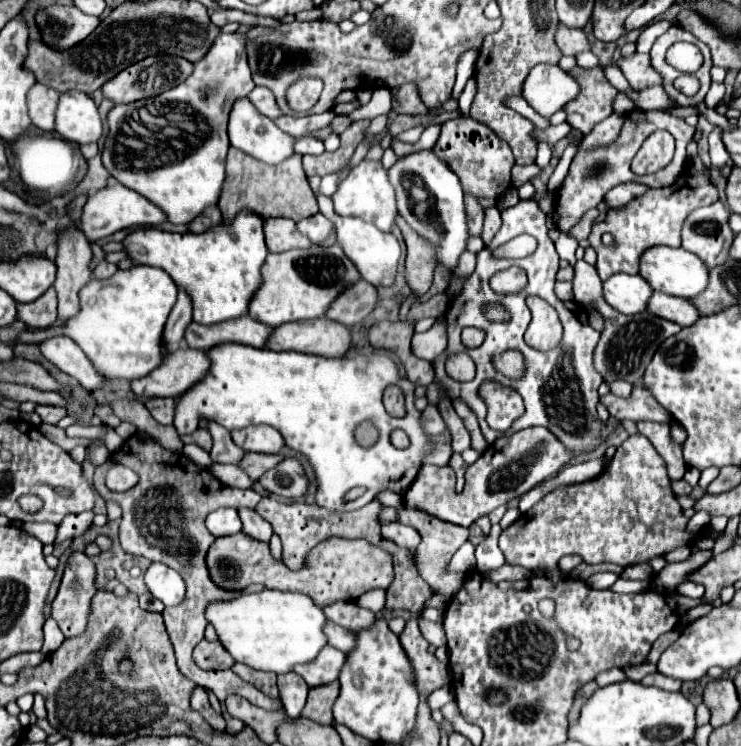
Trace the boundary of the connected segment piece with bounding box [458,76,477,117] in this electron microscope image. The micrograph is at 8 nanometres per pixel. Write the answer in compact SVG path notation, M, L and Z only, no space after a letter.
M472 76L466 83L466 86L458 99L459 109L464 117L469 116L470 106L476 94L477 86L474 77Z

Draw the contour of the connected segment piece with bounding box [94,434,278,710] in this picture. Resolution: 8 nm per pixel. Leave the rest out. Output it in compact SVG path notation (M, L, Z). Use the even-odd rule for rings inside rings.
M130 436L124 446L114 452L102 466L96 468L94 472L94 486L98 494L104 500L116 500L120 502L124 514L122 514L122 524L120 524L120 546L124 552L134 554L134 556L144 556L152 562L162 562L170 568L174 568L186 582L186 598L182 604L174 608L164 608L164 624L170 634L170 640L176 650L176 660L180 672L190 678L194 684L200 684L208 690L212 690L218 700L224 704L224 700L230 694L238 694L252 702L254 706L266 708L266 710L276 710L278 702L272 700L270 696L258 692L252 684L246 684L234 672L230 670L202 670L194 660L192 660L192 650L194 646L204 638L204 628L206 628L206 618L204 618L204 608L210 600L231 600L237 597L242 591L226 591L220 586L216 586L208 574L206 568L206 552L210 544L216 540L208 528L204 526L204 518L208 516L210 510L216 510L220 506L250 506L254 508L260 502L260 494L252 488L242 490L234 486L222 484L216 476L210 474L208 468L200 468L194 464L190 458L186 458L180 452L170 452L158 444L154 438L146 436ZM114 464L124 464L132 468L138 476L140 482L128 490L128 492L112 492L106 488L104 478L110 466Z

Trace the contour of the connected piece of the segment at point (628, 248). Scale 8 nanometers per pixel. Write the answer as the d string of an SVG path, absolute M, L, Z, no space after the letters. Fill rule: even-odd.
M686 170L684 174L678 176L678 180L668 186L668 188L658 188L658 190L648 190L642 196L630 200L626 206L618 210L608 210L606 218L600 224L592 226L592 232L588 236L590 246L598 254L598 276L602 280L610 278L612 274L626 272L626 274L638 274L638 260L642 252L650 246L680 246L680 230L684 224L684 218L688 216L690 210L700 208L704 204L712 204L718 200L718 192L710 182L710 172L696 172L696 170ZM604 232L610 232L614 236L614 246L604 246L600 242L600 236Z

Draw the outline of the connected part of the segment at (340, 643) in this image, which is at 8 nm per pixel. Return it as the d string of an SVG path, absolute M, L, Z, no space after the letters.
M328 620L324 624L324 632L326 632L326 638L328 638L328 644L342 650L342 652L350 652L350 648L354 646L354 632L334 624L332 620Z

